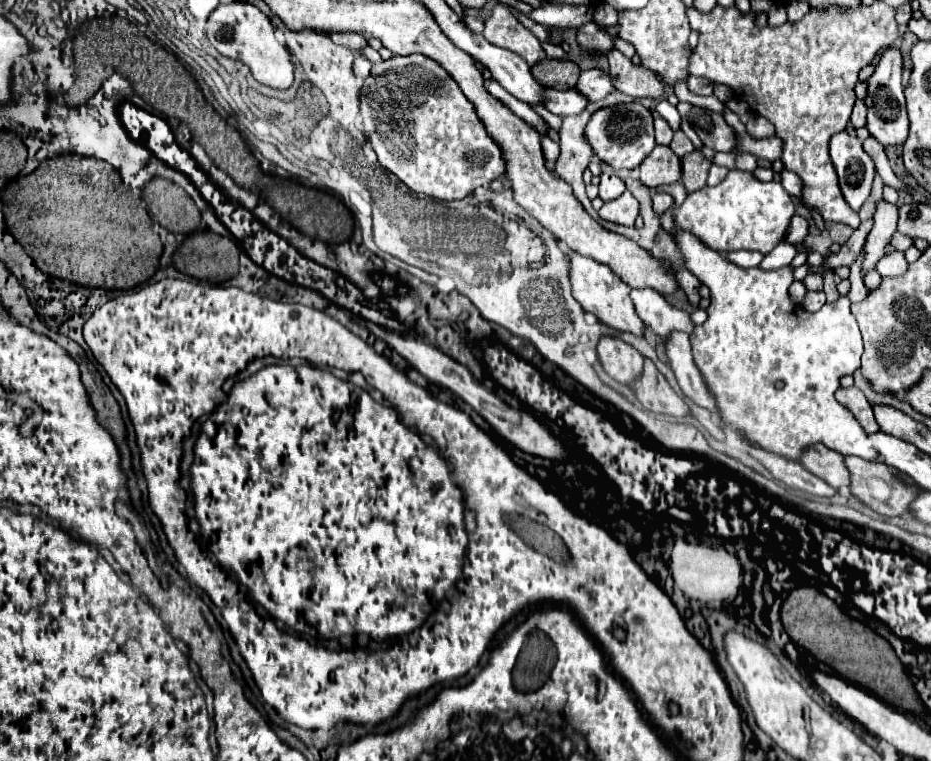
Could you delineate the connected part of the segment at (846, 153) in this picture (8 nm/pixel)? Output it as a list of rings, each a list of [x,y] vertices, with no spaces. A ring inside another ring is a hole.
[[[843,131],[831,139],[831,159],[847,205],[859,213],[861,205],[871,193],[875,177],[875,165],[871,157],[863,151],[861,141],[855,135]]]

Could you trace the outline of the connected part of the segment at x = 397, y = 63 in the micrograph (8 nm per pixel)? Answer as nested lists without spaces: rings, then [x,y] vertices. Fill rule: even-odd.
[[[393,55],[391,59],[373,65],[371,75],[361,87],[361,117],[365,121],[367,141],[373,145],[379,163],[415,193],[423,193],[439,201],[465,199],[477,187],[487,185],[505,173],[503,153],[497,143],[489,139],[473,105],[447,71],[429,57]]]

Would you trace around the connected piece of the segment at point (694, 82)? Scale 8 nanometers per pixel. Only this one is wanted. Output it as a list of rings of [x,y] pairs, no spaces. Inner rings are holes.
[[[689,77],[689,91],[697,95],[713,95],[713,83],[701,77]]]

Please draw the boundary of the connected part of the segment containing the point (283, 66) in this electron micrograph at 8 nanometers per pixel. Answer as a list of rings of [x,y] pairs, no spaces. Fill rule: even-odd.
[[[247,1],[235,3],[221,3],[207,21],[207,39],[211,45],[225,57],[237,59],[245,63],[255,81],[267,85],[271,89],[289,89],[293,83],[293,63],[289,49],[277,39],[275,27],[271,25],[269,17],[263,15],[257,7]]]

